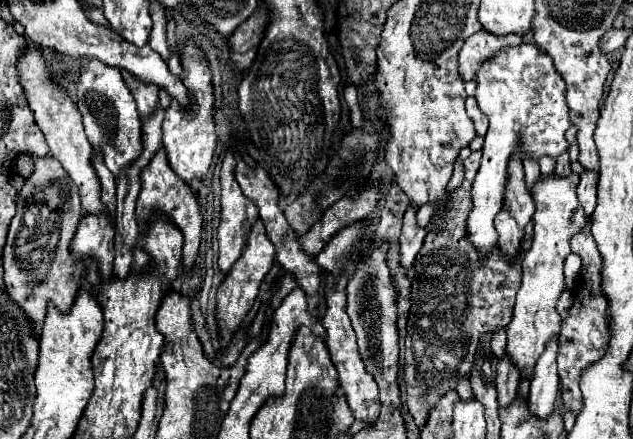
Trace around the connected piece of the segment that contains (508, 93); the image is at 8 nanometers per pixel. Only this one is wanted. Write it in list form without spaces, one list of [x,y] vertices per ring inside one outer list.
[[[521,44],[515,48],[503,48],[493,58],[483,62],[475,74],[475,82],[475,100],[489,120],[489,132],[483,144],[481,168],[471,188],[475,208],[467,218],[467,240],[471,240],[477,250],[489,252],[497,242],[493,218],[503,206],[507,162],[511,154],[519,146],[523,158],[533,156],[539,160],[543,154],[551,154],[553,158],[561,156],[567,148],[565,132],[571,126],[571,120],[565,102],[565,82],[555,70],[551,56],[541,52],[537,46]]]

